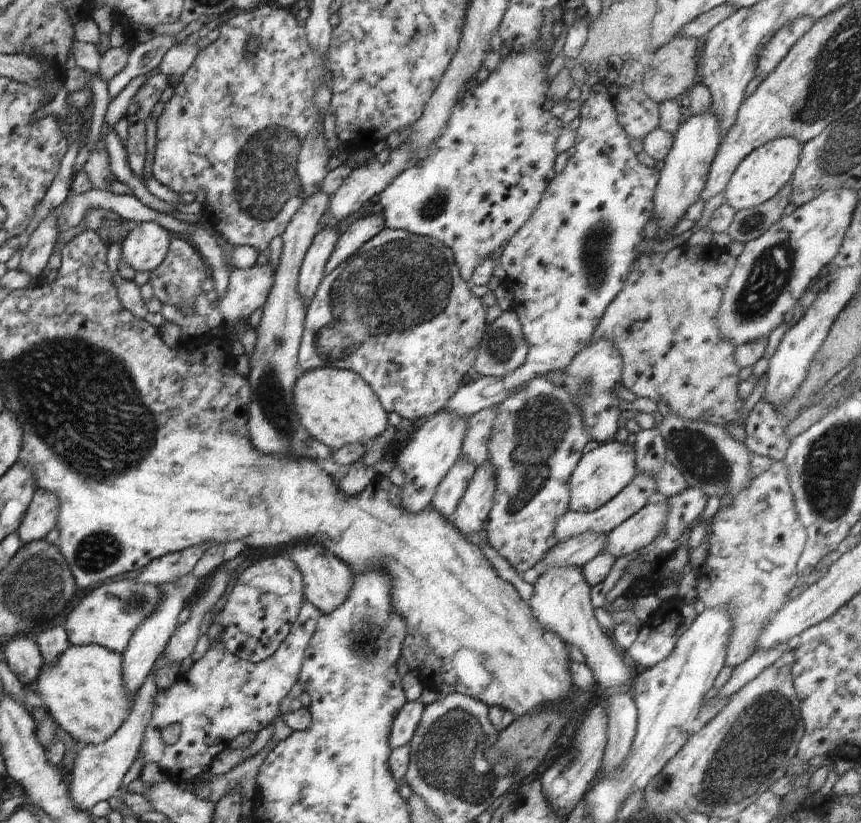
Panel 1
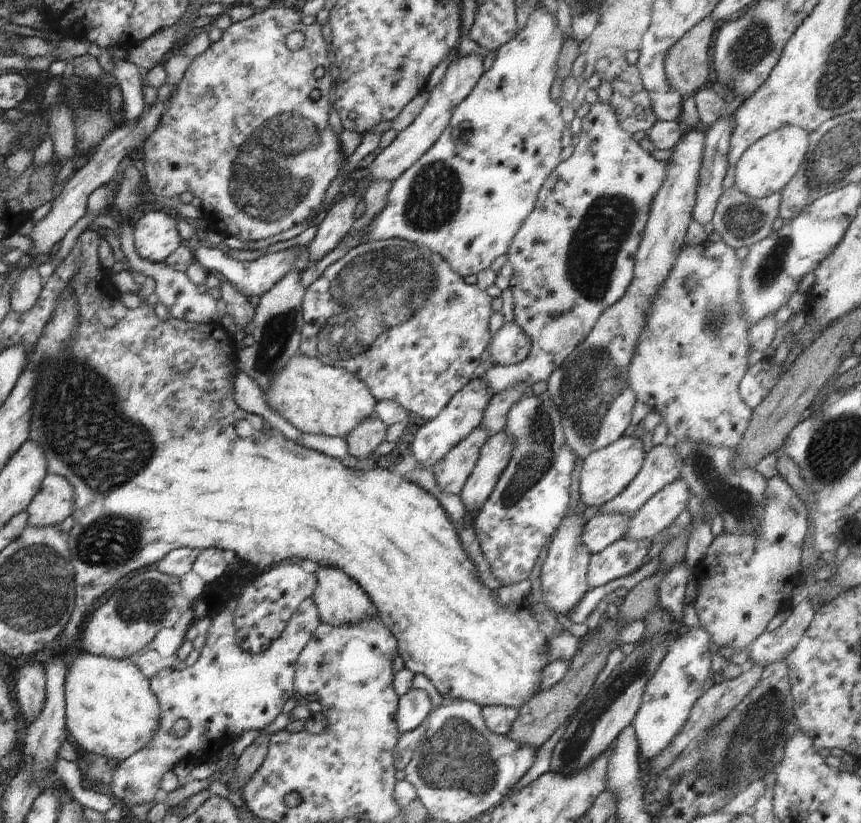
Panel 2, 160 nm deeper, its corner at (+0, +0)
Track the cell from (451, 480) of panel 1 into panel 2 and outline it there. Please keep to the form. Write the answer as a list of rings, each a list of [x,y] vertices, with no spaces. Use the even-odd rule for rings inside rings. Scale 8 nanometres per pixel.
[[[478,425],[465,439],[462,439],[448,454],[432,467],[440,489],[447,494],[460,495],[468,477],[472,474],[479,450],[489,437],[489,432]]]

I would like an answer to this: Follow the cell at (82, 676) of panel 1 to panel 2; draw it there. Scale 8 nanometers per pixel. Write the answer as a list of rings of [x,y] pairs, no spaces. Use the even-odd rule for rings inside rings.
[[[81,650],[65,674],[65,723],[73,740],[86,752],[118,762],[148,746],[161,713],[149,684],[132,659],[114,660]]]

